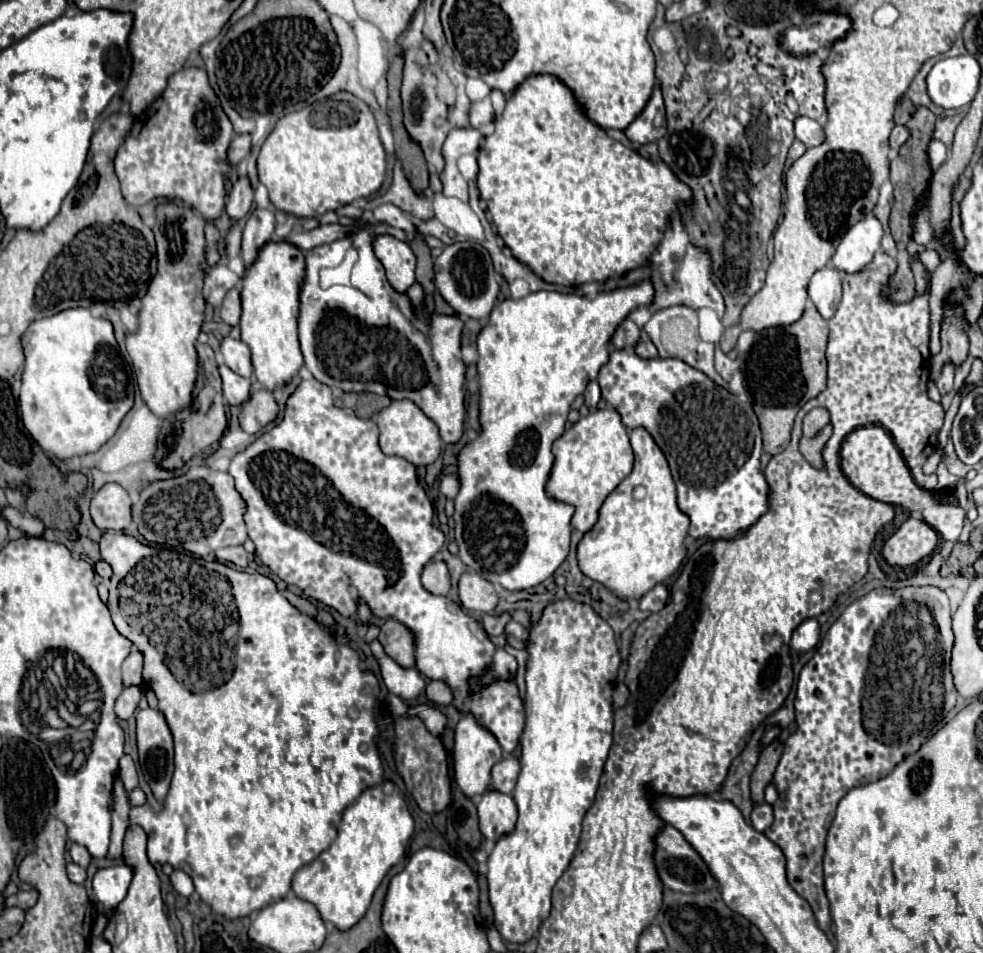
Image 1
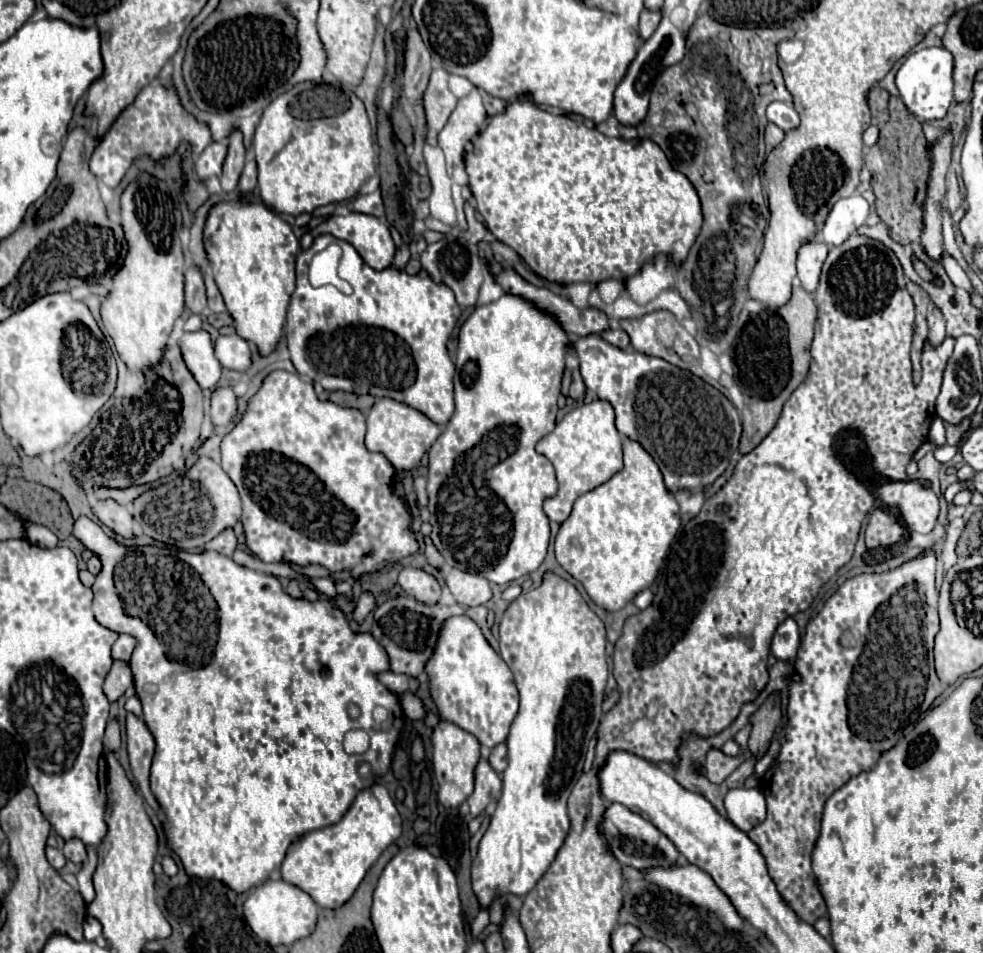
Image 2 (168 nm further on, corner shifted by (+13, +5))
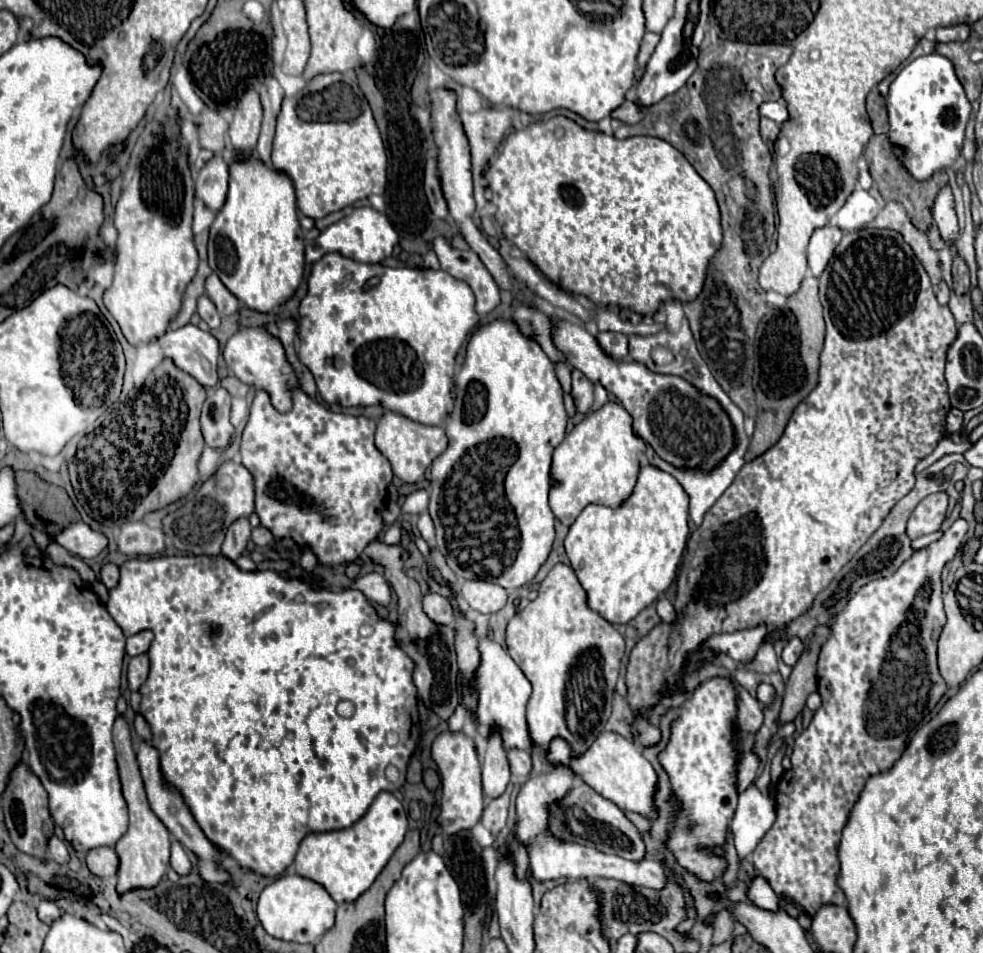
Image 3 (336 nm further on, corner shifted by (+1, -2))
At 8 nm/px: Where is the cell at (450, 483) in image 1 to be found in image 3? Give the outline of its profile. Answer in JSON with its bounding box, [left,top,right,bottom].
[402,489,428,513]

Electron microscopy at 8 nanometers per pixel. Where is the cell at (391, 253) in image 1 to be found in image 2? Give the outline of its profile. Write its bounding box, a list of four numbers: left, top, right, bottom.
[300,212,396,270]

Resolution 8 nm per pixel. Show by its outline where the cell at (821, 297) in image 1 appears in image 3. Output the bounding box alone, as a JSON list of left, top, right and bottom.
[808,225,842,277]

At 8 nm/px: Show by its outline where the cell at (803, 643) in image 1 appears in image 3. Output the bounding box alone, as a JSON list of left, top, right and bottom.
[782,637,804,665]

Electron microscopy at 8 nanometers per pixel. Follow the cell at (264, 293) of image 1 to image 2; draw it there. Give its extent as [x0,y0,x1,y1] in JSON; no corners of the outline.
[204,200,300,356]

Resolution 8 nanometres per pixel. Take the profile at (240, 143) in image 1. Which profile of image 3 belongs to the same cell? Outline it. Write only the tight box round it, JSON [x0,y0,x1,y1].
[196,157,228,213]

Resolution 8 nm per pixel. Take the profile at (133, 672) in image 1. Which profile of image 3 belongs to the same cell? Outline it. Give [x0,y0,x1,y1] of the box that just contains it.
[126,629,152,657]

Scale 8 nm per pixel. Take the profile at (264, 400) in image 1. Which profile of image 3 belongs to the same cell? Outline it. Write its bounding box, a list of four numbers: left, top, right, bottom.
[200,387,234,449]

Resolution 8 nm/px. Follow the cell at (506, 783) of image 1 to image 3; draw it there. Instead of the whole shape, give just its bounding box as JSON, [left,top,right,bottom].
[508,749,532,777]

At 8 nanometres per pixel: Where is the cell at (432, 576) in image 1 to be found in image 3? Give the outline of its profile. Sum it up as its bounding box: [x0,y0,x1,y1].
[424,593,454,625]

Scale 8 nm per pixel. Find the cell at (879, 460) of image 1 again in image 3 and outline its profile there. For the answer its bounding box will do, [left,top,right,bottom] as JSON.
[906,491,948,539]

